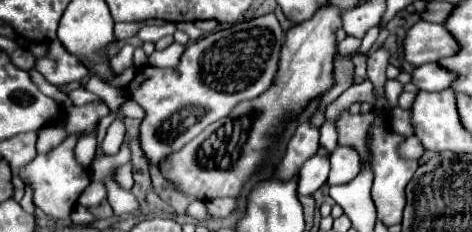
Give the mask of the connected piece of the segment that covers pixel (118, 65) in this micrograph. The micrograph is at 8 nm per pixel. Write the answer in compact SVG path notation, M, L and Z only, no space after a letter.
M124 45L112 59L110 59L110 65L114 69L114 73L122 73L126 71L128 67L132 67L132 47L130 45Z

